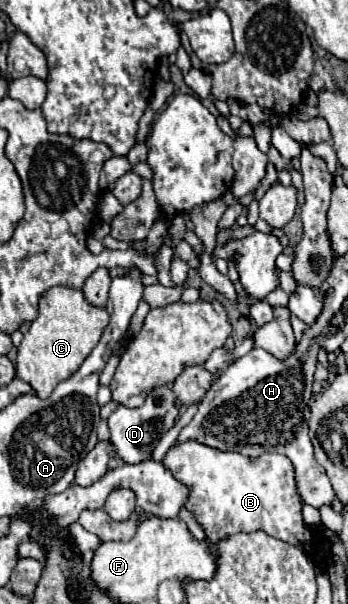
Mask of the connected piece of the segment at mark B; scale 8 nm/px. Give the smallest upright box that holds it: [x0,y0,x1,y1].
[163,440,329,562]

